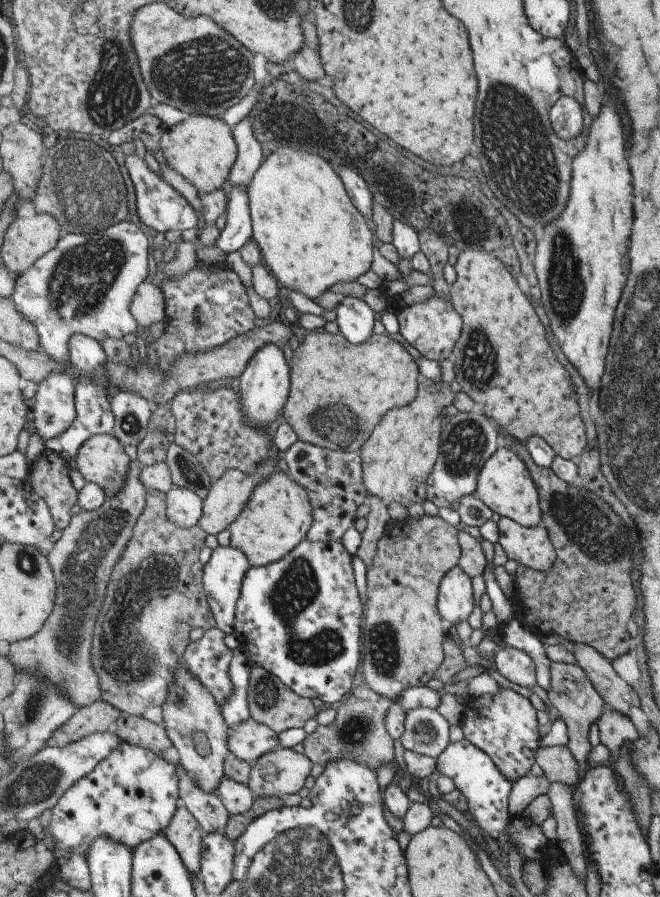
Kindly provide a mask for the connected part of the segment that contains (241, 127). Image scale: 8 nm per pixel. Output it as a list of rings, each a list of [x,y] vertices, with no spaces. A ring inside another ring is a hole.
[[[250,117],[241,120],[233,129],[235,140],[238,142],[238,159],[232,168],[229,182],[232,187],[249,186],[255,173],[265,161],[263,146],[255,136]]]

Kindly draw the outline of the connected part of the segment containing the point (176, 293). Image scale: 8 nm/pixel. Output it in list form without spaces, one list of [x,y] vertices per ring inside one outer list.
[[[225,265],[195,267],[183,279],[160,281],[166,300],[165,331],[156,342],[159,368],[166,371],[182,354],[211,350],[255,328],[255,312],[239,274]]]

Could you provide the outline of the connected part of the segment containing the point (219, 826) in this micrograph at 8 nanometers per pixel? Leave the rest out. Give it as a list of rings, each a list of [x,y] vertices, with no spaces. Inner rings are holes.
[[[180,762],[176,769],[180,778],[180,804],[194,813],[205,833],[225,832],[231,814],[224,800],[215,791],[203,790]]]

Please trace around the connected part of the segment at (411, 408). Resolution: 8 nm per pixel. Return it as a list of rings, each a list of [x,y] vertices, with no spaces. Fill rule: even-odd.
[[[421,378],[417,398],[403,408],[385,412],[379,428],[361,446],[363,486],[367,494],[380,496],[387,504],[399,502],[407,507],[413,502],[424,504],[428,482],[442,450],[442,428],[447,422],[445,408],[457,398],[451,383]]]

